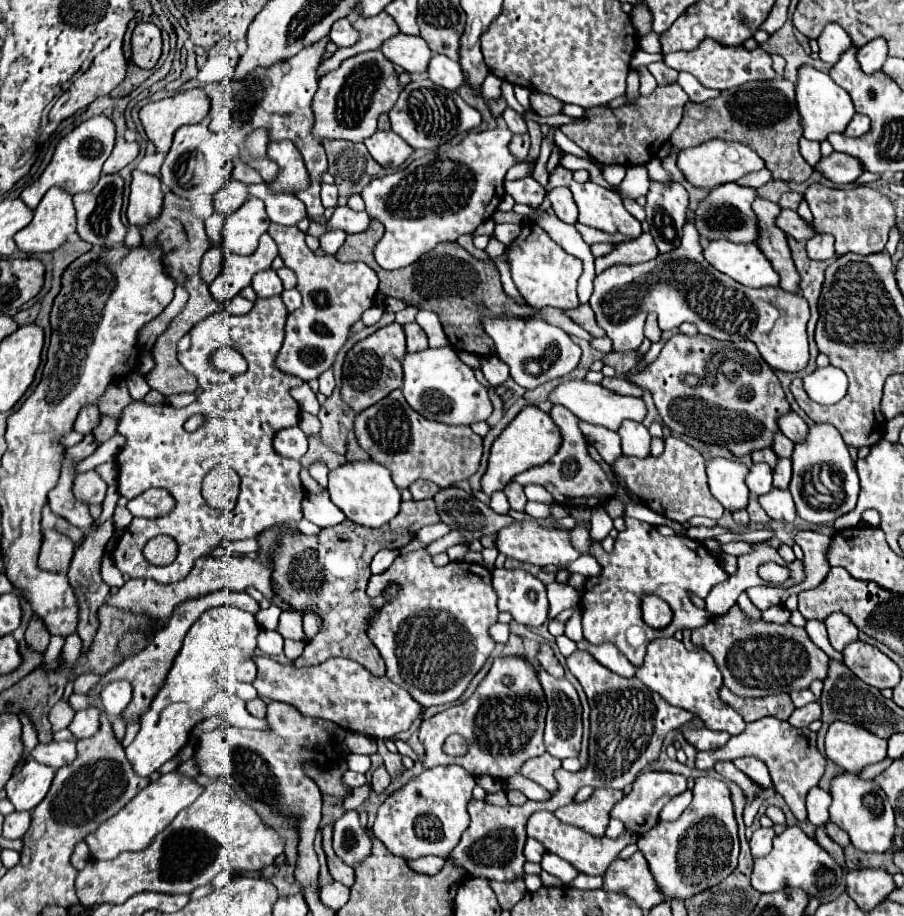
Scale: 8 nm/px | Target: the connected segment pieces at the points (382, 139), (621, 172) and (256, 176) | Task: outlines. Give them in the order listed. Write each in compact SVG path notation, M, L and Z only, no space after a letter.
M376 131L364 141L364 145L368 147L374 161L390 169L400 167L414 153L414 149L394 131Z
M594 163L598 169L600 169L600 173L604 175L604 179L610 183L610 185L620 185L620 181L624 179L624 175L626 175L626 167L624 165L602 165L602 163Z
M240 155L234 157L232 177L238 179L238 181L242 181L242 183L260 183L260 181L262 181L260 173L258 173L254 167L250 167L248 163L244 163L244 159L242 159Z

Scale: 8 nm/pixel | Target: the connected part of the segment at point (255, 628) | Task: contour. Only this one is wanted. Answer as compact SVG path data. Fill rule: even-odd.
M232 605L212 607L196 619L196 623L186 633L182 649L174 659L164 687L152 701L150 711L142 715L142 725L136 739L126 747L126 757L140 777L148 777L150 773L158 771L168 759L172 759L188 743L192 727L208 717L218 715L226 725L232 727L266 729L266 721L248 715L246 701L236 695L238 681L232 683L232 671L226 671L226 667L230 667L232 663L236 663L238 667L240 663L252 659L258 635L260 625L256 617Z

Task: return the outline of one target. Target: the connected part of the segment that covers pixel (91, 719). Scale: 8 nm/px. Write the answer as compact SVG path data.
M90 707L90 709L82 709L74 715L72 723L68 725L70 733L76 739L84 739L84 737L92 737L98 729L100 729L100 715L102 711L98 707Z

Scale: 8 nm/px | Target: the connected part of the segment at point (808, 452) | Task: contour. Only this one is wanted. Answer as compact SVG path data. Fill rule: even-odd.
M820 423L820 425L810 427L806 443L794 447L792 463L794 463L794 473L792 473L792 481L790 481L790 493L794 497L798 517L802 517L804 521L808 521L812 525L830 525L838 517L850 513L856 507L856 499L858 499L858 491L860 491L856 465L848 453L846 443L842 441L842 437L834 425ZM822 467L830 467L830 475L832 477L836 475L842 481L842 483L836 483L838 485L836 489L826 489L818 481L818 471Z

